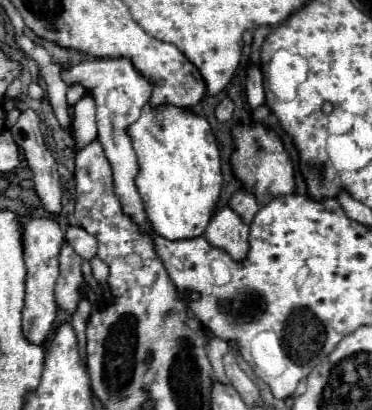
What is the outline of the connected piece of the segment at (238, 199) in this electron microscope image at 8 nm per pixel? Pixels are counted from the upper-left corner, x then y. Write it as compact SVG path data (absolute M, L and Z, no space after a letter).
M237 190L231 200L229 200L229 206L245 220L245 222L251 222L255 212L259 210L259 204L257 204L257 198L247 192L247 190Z

